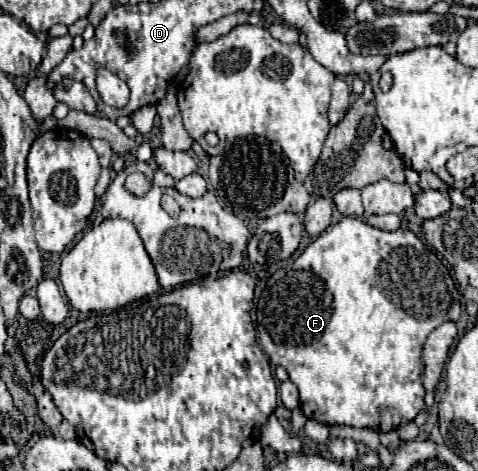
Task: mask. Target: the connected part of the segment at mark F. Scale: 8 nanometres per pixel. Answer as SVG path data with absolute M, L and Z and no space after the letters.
M342 218L338 224L324 230L288 268L282 268L270 276L266 282L266 288L262 290L258 304L256 304L256 330L258 330L258 342L272 364L280 364L290 374L290 380L296 384L300 392L300 408L306 418L324 422L324 424L348 424L356 428L370 428L376 432L390 432L398 428L400 424L406 424L416 418L416 414L424 408L424 386L420 380L420 360L422 346L428 338L428 334L444 324L444 322L456 322L460 318L460 294L452 282L452 276L448 274L446 266L438 260L438 256L420 242L418 236L414 236L408 228L400 228L396 232L384 232L370 224L366 224L360 218Z

